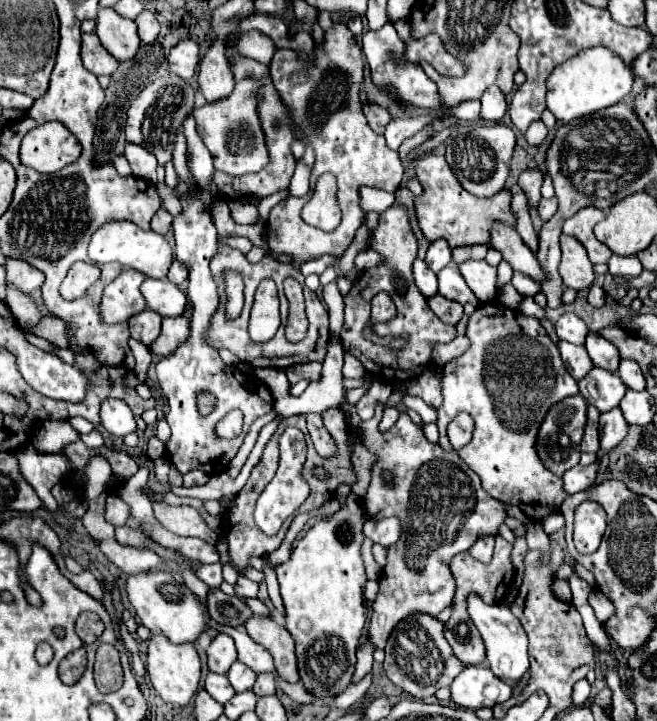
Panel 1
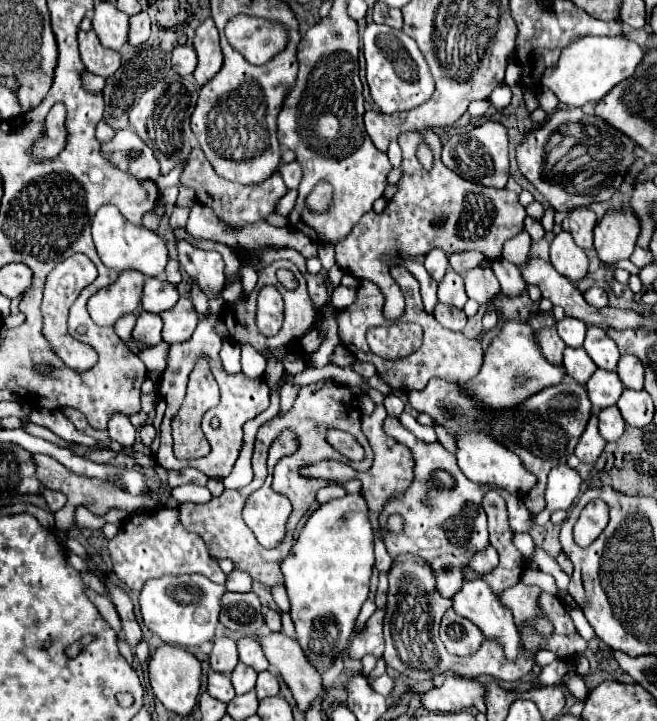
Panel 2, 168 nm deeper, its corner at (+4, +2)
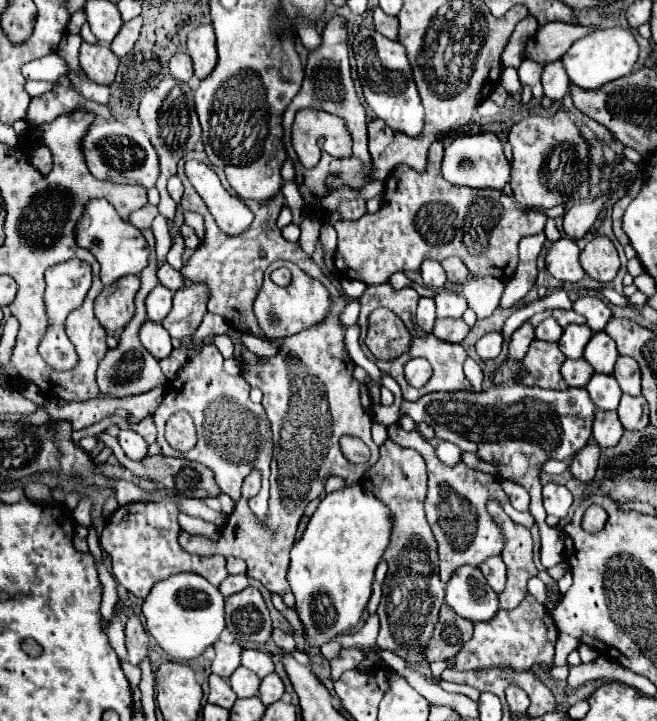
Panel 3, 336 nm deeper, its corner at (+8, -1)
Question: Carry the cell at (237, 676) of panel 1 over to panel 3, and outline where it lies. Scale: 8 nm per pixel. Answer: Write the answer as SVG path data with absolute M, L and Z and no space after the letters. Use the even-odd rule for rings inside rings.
M238 667L230 677L230 685L238 697L254 697L254 695L258 695L260 679L250 669Z

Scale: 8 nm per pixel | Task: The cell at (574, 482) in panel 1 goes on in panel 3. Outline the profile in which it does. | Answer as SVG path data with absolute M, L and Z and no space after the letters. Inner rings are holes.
M548 483L542 489L544 495L544 509L548 515L556 515L558 519L564 519L568 515L568 509L572 505L572 493L558 483Z

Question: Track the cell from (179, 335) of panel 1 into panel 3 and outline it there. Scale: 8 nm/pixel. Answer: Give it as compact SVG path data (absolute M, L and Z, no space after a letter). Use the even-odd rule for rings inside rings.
M192 283L190 287L178 289L174 295L174 307L162 321L164 329L174 339L192 335L206 315L206 299L210 299L210 289L204 283Z

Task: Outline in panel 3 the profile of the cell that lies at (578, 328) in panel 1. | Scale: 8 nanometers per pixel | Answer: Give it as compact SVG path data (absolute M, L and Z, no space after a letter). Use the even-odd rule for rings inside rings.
M568 325L560 337L560 351L570 359L580 359L592 331L588 325Z

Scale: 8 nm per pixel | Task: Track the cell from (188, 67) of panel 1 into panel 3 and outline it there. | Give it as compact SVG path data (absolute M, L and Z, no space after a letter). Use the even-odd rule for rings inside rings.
M176 53L170 59L170 75L174 75L174 79L186 83L194 77L194 69L192 69L192 59L186 53Z

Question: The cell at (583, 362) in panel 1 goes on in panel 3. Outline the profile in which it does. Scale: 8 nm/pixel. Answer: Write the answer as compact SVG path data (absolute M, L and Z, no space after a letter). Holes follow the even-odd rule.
M566 359L562 365L562 377L568 387L586 387L594 369L584 359Z

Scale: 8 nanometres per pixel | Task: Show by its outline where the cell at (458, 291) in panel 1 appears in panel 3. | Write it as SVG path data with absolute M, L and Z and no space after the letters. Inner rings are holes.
M442 291L442 293L438 293L436 297L434 297L434 301L436 301L436 315L438 317L452 317L452 319L456 319L456 317L462 317L462 313L466 311L466 299L462 297L462 295L456 295L456 293L446 293L446 291Z

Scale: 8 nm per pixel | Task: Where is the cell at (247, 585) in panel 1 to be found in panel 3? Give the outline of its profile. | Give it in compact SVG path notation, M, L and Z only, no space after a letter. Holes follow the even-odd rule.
M228 575L218 589L222 591L224 597L230 597L230 595L234 595L234 593L246 589L246 587L248 587L248 577L246 575Z

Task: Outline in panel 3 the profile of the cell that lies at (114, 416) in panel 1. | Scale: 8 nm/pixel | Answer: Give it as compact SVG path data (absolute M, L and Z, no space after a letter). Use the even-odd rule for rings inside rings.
M122 429L118 443L122 445L126 457L132 459L132 461L142 461L148 455L148 443L132 429Z

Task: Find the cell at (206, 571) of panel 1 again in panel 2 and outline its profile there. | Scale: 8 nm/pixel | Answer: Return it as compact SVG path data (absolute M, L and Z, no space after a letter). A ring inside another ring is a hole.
M166 508L162 512L132 514L120 528L118 536L108 542L108 550L114 564L114 574L132 590L142 588L150 578L160 578L164 574L202 574L216 584L224 584L226 574L220 570L218 562L208 554L204 540L198 534L190 534L182 528L178 520L178 510Z

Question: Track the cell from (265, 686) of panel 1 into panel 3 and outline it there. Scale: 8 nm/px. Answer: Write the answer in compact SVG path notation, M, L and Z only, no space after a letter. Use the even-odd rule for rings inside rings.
M270 673L268 677L262 679L260 685L260 699L264 705L272 705L274 701L278 701L284 695L284 683L276 673Z

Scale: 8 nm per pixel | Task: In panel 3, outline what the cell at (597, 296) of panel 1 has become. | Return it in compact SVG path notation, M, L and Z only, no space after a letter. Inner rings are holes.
M582 295L582 297L578 297L578 301L574 303L574 311L580 313L582 317L586 317L586 325L594 333L604 331L606 323L612 317L610 307L600 297L596 297L596 295Z

